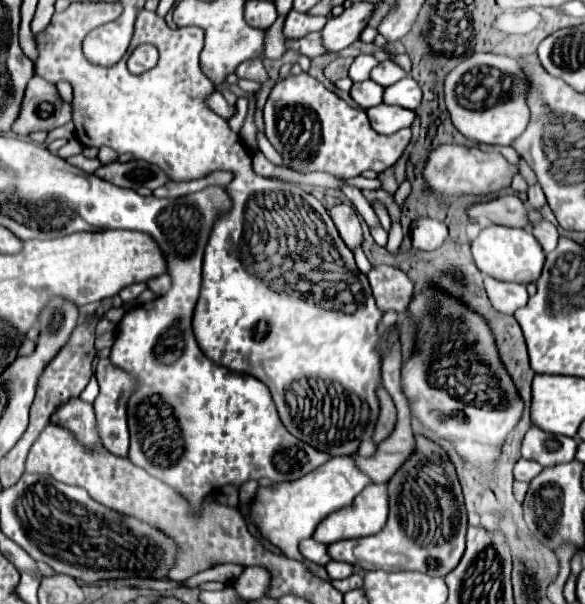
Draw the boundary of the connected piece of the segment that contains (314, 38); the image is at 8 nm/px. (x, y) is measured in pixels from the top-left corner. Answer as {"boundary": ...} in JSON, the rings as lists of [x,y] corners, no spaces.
{"boundary":[[[312,32],[312,34],[308,34],[308,36],[304,36],[304,38],[298,38],[298,40],[286,38],[284,44],[286,44],[288,50],[296,50],[296,52],[306,54],[306,56],[310,56],[310,58],[320,56],[320,54],[326,52],[326,50],[322,48],[322,42],[320,42],[320,32]]]}

